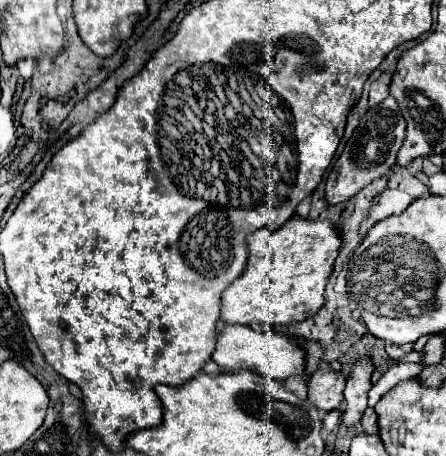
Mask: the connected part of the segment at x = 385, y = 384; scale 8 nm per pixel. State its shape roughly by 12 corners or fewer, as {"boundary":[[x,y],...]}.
{"boundary":[[394,364],[368,392],[368,406],[402,380],[414,378],[426,364]]}

